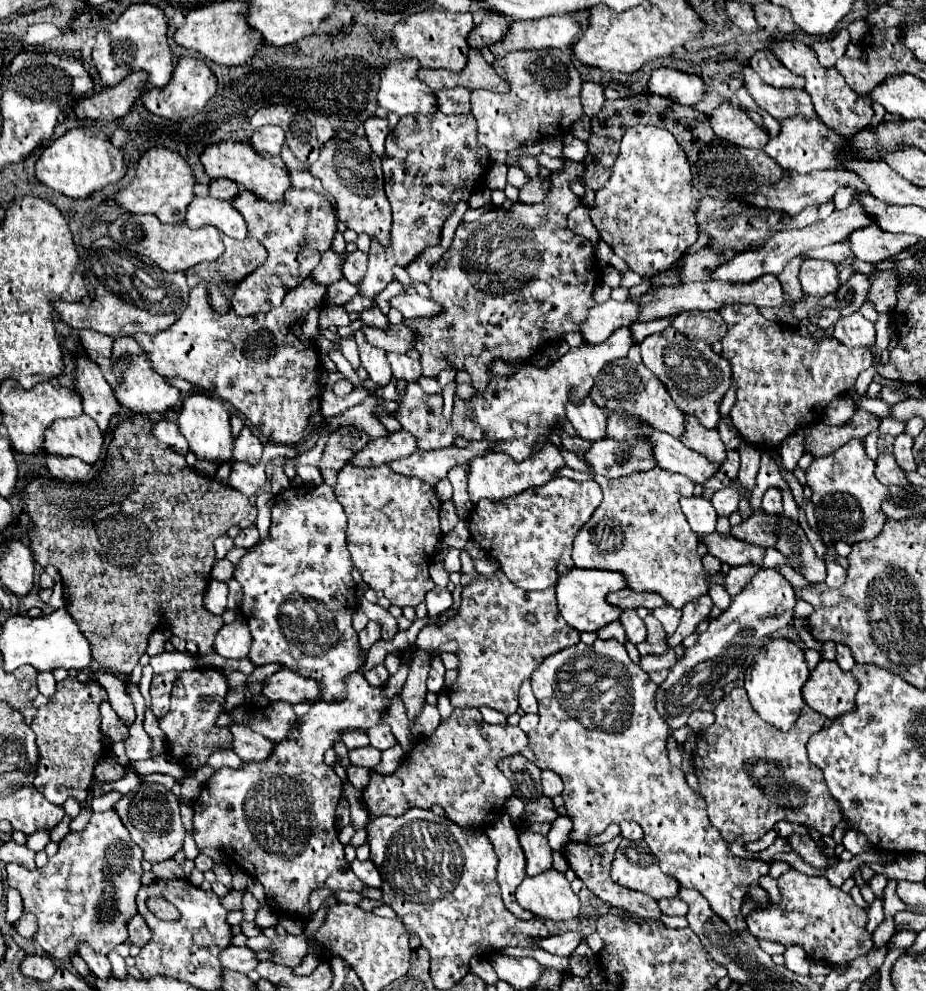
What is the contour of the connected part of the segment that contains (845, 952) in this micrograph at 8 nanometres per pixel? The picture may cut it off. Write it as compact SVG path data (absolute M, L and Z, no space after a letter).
M790 869L778 879L778 889L782 901L746 915L748 931L756 939L776 941L784 947L800 945L810 959L828 961L828 965L852 961L874 947L872 933L866 929L868 911L858 907L848 893L830 885L826 877L806 877Z

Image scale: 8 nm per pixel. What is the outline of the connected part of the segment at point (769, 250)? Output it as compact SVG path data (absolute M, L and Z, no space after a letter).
M854 199L850 203L850 207L846 207L844 211L834 211L826 221L816 221L814 225L810 227L804 227L804 229L792 229L792 231L780 231L778 235L774 235L772 239L768 239L768 243L762 247L762 249L752 249L752 251L746 251L746 253L740 253L736 255L732 261L728 261L726 265L718 267L714 271L714 279L716 281L734 281L734 283L750 283L754 279L758 279L760 275L764 273L772 273L772 275L780 275L784 265L804 253L804 251L810 251L814 247L824 247L824 245L830 245L830 243L838 243L842 239L846 239L852 231L856 229L862 229L866 225L870 225L872 219L870 215L866 215L866 211L862 211L862 205Z

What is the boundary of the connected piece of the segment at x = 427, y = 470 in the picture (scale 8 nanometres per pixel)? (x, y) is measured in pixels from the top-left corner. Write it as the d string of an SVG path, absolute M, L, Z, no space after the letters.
M472 441L466 449L432 449L432 451L414 451L410 457L402 457L386 463L392 471L402 475L412 475L418 479L436 485L442 477L448 475L448 469L454 465L462 465L472 457L478 457L490 449L484 441Z

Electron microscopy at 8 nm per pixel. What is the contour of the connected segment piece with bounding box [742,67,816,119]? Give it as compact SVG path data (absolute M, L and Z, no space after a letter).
M750 67L742 69L742 79L744 79L744 87L754 97L758 107L768 111L774 119L786 119L786 117L794 117L794 115L804 115L804 117L812 119L816 115L810 95L804 89L770 87Z

